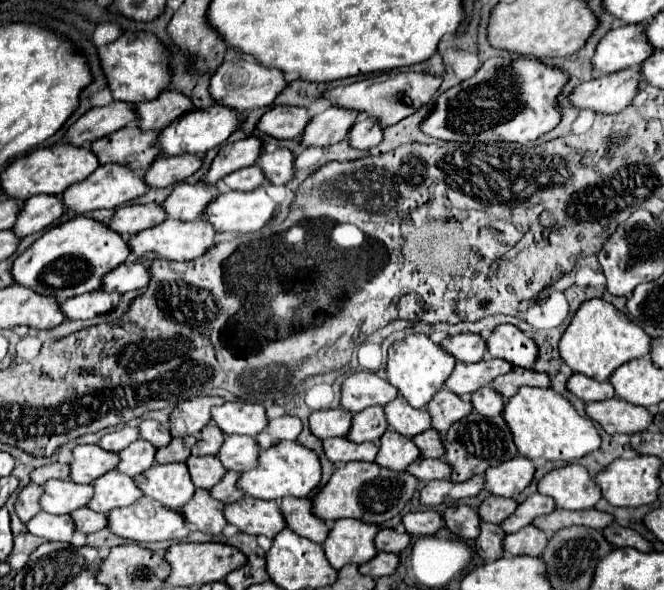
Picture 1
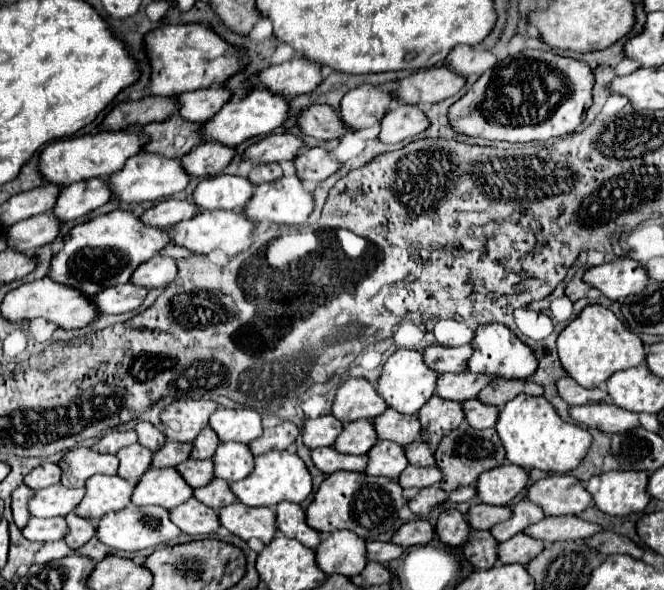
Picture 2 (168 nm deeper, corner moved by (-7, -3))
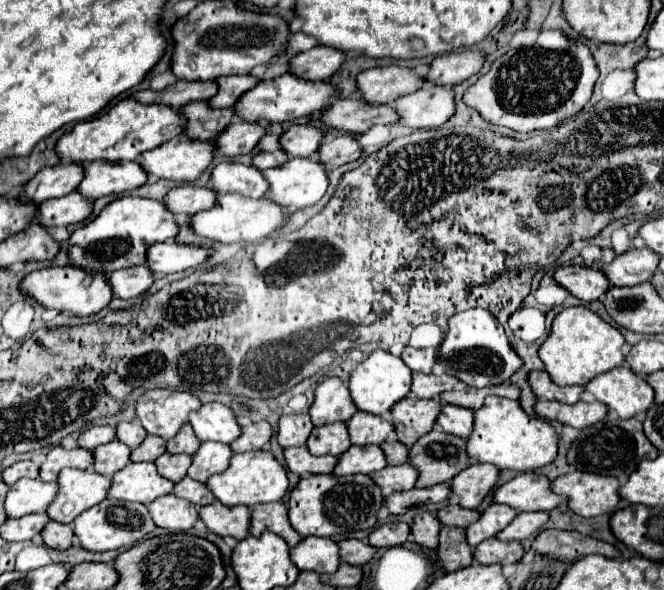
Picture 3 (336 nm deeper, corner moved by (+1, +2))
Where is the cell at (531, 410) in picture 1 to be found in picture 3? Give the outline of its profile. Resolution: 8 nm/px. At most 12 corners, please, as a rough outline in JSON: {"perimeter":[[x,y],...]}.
{"perimeter":[[519,400],[475,410],[467,454],[499,470],[557,458],[559,434]]}

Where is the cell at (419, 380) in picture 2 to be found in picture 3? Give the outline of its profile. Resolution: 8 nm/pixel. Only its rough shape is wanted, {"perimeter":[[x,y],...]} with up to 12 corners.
{"perimeter":[[375,350],[349,380],[359,410],[387,416],[413,372]]}

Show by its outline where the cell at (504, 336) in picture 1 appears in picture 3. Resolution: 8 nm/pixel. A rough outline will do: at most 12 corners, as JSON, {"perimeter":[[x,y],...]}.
{"perimeter":[[483,308],[451,316],[439,364],[467,386],[507,382],[523,360]]}

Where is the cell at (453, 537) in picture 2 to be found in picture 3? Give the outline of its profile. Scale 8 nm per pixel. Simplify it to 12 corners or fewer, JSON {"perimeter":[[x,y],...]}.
{"perimeter":[[429,510],[415,516],[411,534],[423,548],[437,548],[441,522]]}

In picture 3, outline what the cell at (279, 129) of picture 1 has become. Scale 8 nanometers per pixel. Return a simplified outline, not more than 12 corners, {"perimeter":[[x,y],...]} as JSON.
{"perimeter":[[335,100],[321,112],[327,128],[363,134],[393,124],[393,106]]}

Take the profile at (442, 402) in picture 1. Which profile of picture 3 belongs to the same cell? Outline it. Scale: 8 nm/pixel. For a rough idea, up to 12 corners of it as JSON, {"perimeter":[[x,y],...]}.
{"perimeter":[[407,396],[391,410],[399,440],[433,430],[439,400]]}

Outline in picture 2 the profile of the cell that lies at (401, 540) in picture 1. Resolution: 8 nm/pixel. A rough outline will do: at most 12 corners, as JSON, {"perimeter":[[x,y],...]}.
{"perimeter":[[367,543],[367,559],[389,563],[403,555],[393,543]]}

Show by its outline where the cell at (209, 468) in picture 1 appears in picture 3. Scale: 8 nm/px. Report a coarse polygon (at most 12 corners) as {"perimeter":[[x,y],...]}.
{"perimeter":[[163,454],[155,460],[159,474],[181,482],[193,462],[189,454]]}

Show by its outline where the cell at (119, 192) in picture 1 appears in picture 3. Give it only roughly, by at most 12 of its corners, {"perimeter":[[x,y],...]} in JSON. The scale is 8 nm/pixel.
{"perimeter":[[171,138],[141,154],[151,178],[193,182],[213,160],[213,140]]}

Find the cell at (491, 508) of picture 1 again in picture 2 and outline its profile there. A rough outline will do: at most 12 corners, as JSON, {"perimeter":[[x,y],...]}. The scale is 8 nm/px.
{"perimeter":[[471,505],[467,523],[473,529],[491,529],[507,521],[509,507]]}

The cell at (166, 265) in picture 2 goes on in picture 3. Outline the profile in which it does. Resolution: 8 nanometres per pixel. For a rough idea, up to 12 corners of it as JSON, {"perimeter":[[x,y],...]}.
{"perimeter":[[161,242],[147,250],[155,274],[201,264],[209,248]]}

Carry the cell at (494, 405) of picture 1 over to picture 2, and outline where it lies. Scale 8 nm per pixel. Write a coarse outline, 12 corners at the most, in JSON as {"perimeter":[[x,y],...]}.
{"perimeter":[[479,399],[463,401],[471,429],[489,429],[497,421],[497,407]]}

